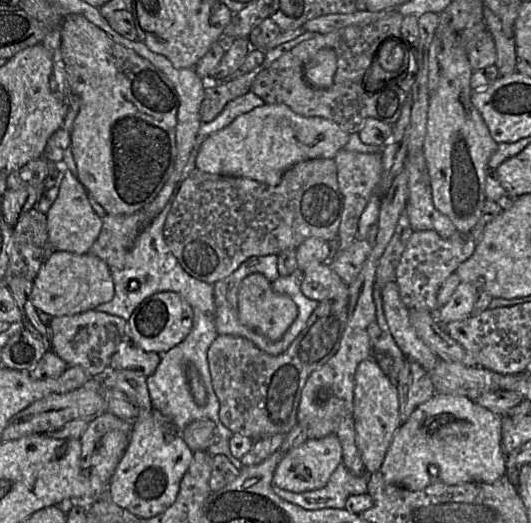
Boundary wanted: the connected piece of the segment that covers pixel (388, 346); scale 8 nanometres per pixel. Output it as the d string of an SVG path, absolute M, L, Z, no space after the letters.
M375 284L373 299L376 306L376 320L375 322L378 324L381 329L380 335L377 337L377 340L374 342L374 349L380 352L385 352L393 358L393 368L388 373L391 381L395 385L395 377L397 372L402 367L405 359L405 355L399 346L396 344L393 339L389 327L387 325L382 306L382 298L380 294L380 289Z

